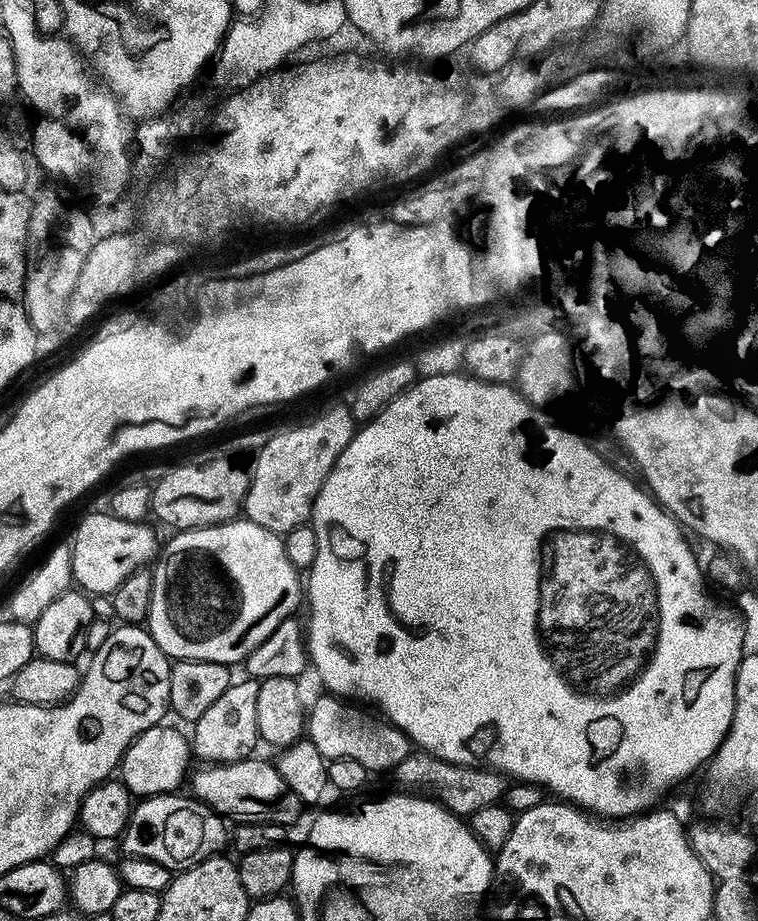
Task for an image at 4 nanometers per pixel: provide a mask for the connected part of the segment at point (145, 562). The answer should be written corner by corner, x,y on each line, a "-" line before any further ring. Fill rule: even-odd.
108,510
90,513
70,539
73,581
93,597
107,597
115,592
132,572
151,565
157,559
156,532
150,525
148,522
123,520

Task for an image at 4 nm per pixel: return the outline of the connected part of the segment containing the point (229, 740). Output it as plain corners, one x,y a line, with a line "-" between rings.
252,678
237,679
229,684
226,690
212,703
202,718
191,725
191,755
200,759
205,765
233,764
239,760
247,760
260,740
258,730
258,692
259,683

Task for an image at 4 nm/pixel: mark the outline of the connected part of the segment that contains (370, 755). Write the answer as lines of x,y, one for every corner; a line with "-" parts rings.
324,694
311,701
306,714
306,734
325,761
350,758
361,763
369,773
393,771
402,758
412,751
411,740
386,720
372,718
348,705
337,696

